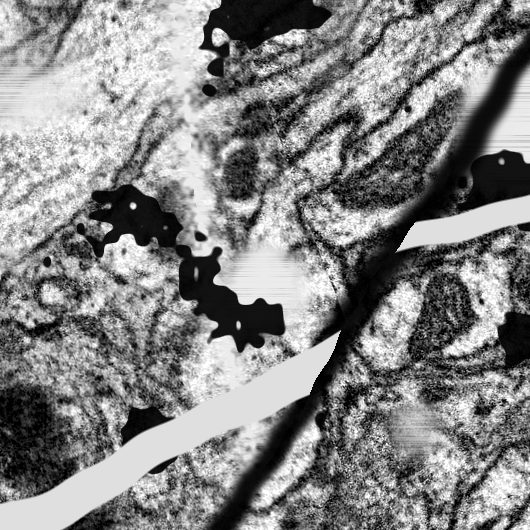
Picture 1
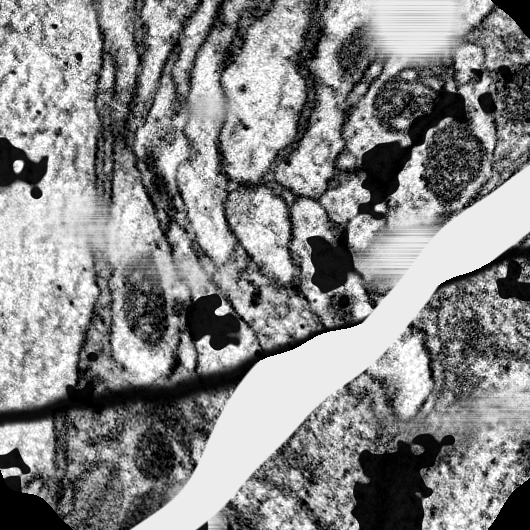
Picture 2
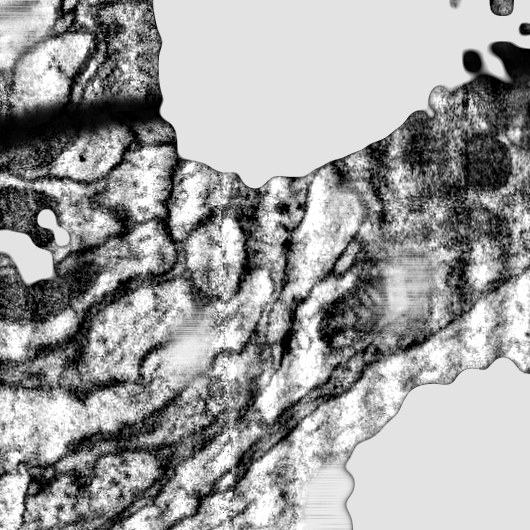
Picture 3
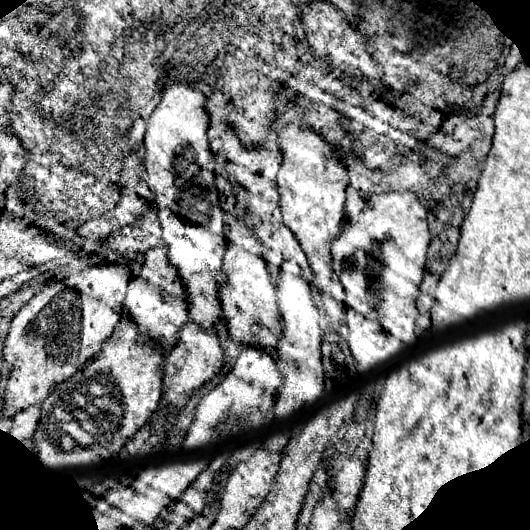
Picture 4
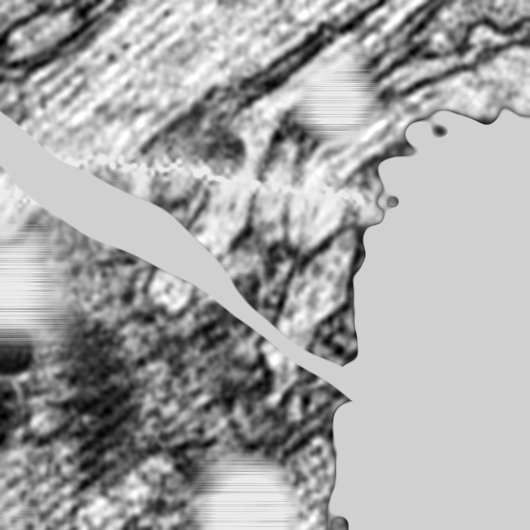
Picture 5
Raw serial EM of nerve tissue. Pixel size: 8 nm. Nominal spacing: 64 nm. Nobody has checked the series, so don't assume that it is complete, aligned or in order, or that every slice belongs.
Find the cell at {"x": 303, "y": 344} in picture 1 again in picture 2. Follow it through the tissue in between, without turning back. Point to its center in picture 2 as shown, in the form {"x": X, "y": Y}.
{"x": 259, "y": 219}

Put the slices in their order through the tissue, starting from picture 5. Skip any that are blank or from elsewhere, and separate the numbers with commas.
5, 3, 2, 4, 1

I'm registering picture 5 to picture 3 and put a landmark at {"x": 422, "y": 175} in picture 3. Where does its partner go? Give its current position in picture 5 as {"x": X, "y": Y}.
{"x": 69, "y": 341}

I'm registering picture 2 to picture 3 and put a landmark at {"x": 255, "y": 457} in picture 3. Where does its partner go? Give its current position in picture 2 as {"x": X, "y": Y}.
{"x": 102, "y": 127}

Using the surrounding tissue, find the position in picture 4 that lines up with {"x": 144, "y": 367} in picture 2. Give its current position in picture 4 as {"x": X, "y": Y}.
{"x": 396, "y": 214}

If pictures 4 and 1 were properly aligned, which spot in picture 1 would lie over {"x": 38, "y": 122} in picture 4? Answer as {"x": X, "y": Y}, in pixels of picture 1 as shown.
{"x": 410, "y": 513}

